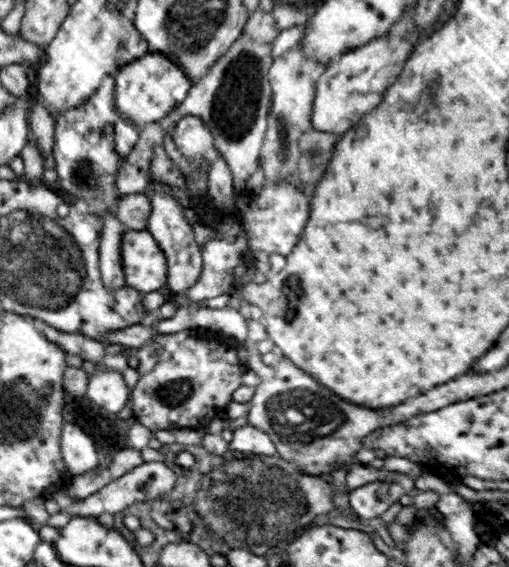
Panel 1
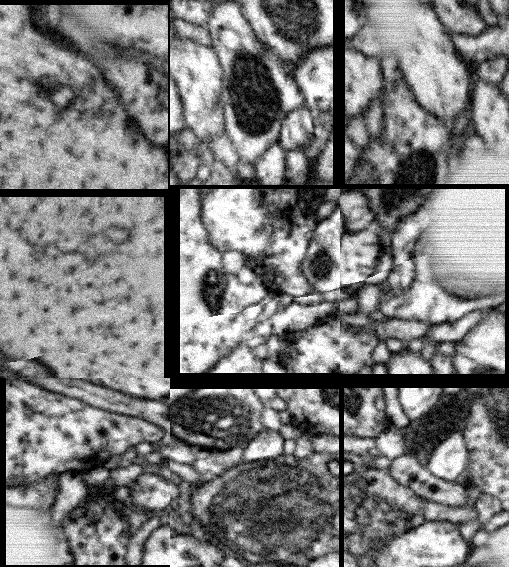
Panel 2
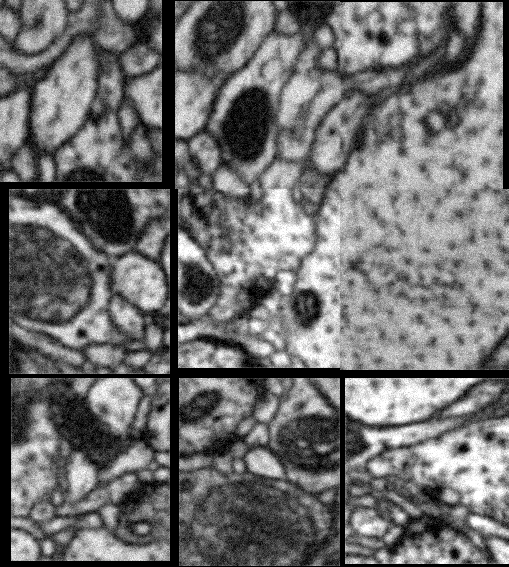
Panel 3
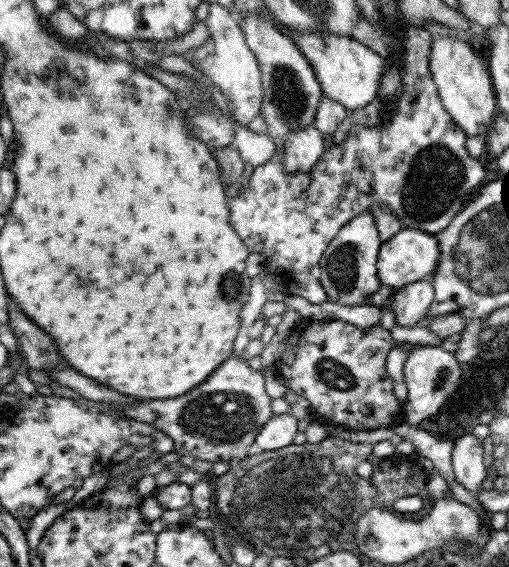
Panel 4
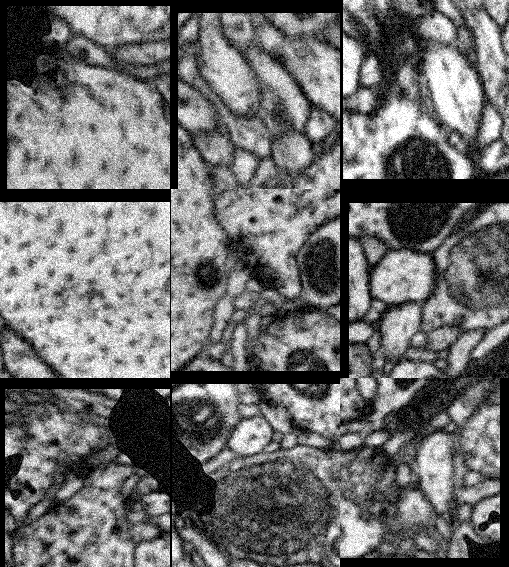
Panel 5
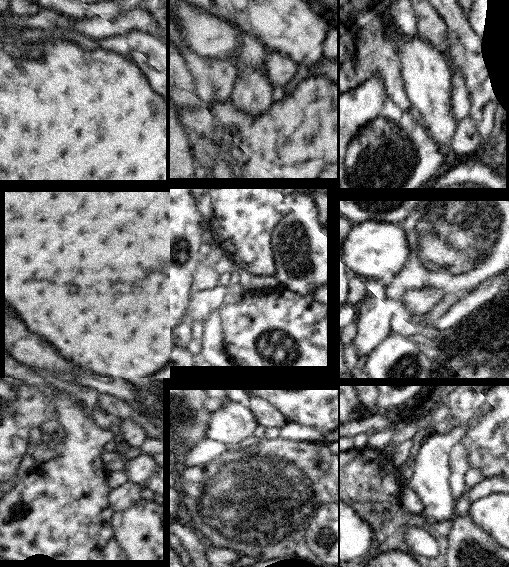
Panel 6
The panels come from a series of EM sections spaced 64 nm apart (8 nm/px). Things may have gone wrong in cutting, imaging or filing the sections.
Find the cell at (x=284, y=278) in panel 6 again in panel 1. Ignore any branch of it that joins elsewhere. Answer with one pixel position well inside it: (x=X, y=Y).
(x=165, y=221)

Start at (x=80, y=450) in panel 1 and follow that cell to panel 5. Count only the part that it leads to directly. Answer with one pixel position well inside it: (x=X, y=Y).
(x=434, y=476)

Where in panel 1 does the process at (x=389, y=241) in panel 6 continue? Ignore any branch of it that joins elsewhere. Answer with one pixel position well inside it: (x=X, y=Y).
(x=144, y=266)

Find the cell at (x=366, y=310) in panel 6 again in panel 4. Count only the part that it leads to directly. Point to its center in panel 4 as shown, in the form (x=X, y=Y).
(x=410, y=303)

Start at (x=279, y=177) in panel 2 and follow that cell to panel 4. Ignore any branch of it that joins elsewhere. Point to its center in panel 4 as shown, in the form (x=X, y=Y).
(x=304, y=149)

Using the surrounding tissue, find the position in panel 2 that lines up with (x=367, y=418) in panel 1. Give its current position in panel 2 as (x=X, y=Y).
(x=157, y=413)

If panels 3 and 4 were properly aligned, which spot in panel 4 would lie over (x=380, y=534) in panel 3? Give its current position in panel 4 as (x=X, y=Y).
(x=159, y=510)

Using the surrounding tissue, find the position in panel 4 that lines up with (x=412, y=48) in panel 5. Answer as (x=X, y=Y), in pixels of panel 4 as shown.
(x=425, y=54)

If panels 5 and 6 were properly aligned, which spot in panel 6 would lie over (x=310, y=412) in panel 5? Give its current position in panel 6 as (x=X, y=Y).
(x=293, y=404)

